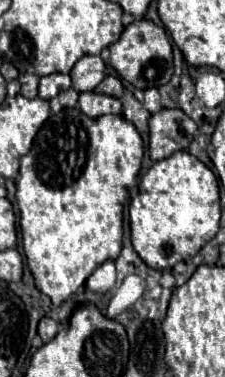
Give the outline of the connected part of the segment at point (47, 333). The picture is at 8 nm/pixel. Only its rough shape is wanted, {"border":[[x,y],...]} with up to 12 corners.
{"border":[[53,318],[39,322],[39,336],[49,342],[59,332],[59,324]]}

